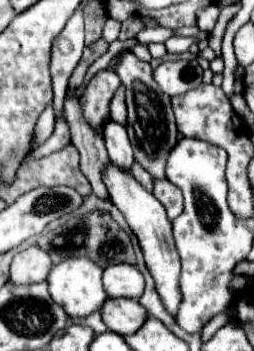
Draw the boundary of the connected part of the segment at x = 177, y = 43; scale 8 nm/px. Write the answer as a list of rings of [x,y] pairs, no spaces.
[[[200,31],[196,37],[170,37],[164,45],[166,45],[166,49],[168,49],[170,53],[186,53],[190,45],[200,43],[200,41],[204,41],[204,39],[208,39],[208,33]]]

